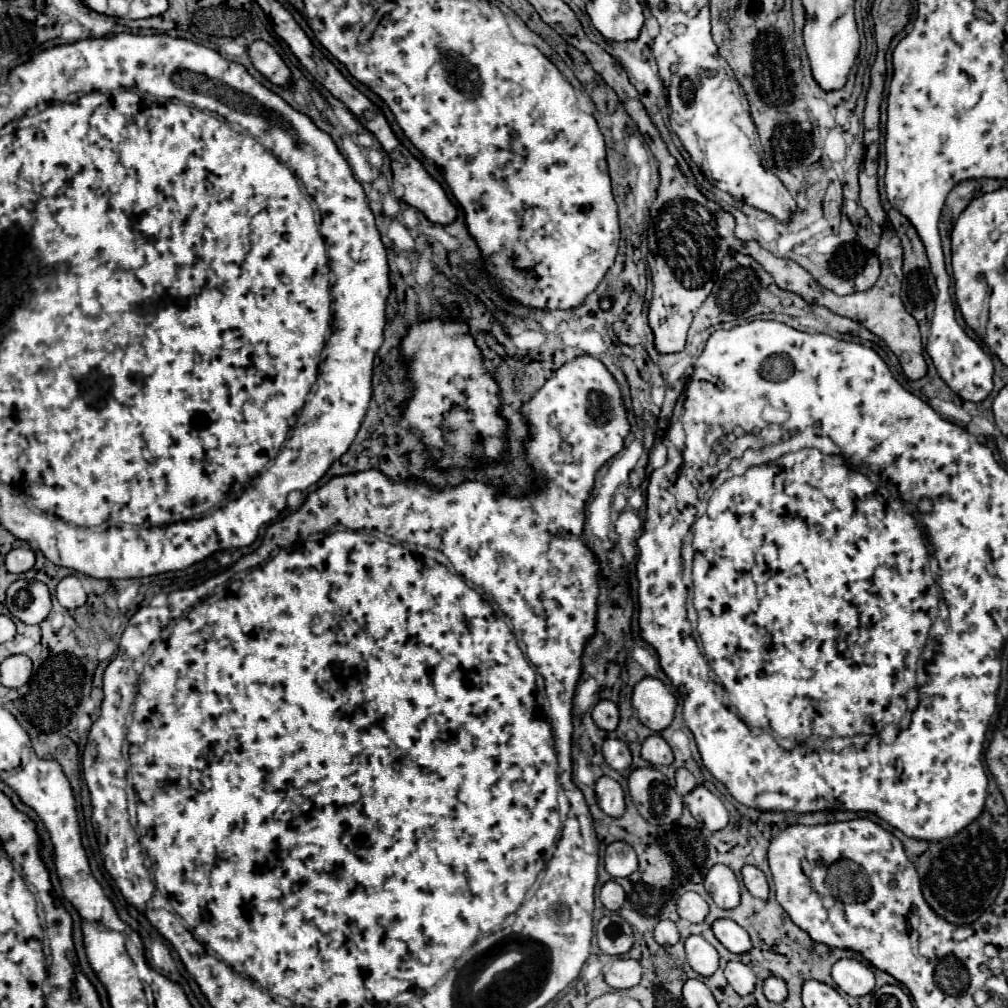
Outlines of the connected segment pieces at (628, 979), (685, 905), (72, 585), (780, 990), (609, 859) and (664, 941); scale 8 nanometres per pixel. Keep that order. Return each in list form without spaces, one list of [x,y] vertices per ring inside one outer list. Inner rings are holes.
[[[615,958],[605,970],[605,982],[615,990],[627,990],[641,980],[641,964],[633,958]]]
[[[685,892],[677,900],[677,912],[679,912],[679,916],[683,920],[703,922],[707,912],[709,912],[709,906],[707,906],[707,902],[697,892]]]
[[[67,576],[57,584],[55,598],[63,608],[79,608],[85,604],[87,594],[85,594],[83,584],[77,576]]]
[[[769,976],[763,980],[763,994],[771,1002],[783,1002],[787,998],[787,984],[781,978]]]
[[[611,842],[605,850],[605,868],[613,878],[625,878],[637,870],[635,850],[627,842]]]
[[[661,920],[661,922],[655,926],[653,936],[655,936],[655,940],[657,940],[661,946],[671,946],[671,944],[677,944],[677,942],[679,942],[677,924],[675,924],[673,920]]]

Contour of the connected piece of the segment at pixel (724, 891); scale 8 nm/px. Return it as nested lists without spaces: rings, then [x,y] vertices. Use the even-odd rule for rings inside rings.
[[[715,864],[705,876],[705,890],[719,908],[735,908],[739,904],[739,882],[729,866]]]

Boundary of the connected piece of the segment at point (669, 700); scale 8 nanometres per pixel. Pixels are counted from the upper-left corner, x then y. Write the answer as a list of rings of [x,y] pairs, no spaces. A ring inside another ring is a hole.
[[[645,676],[635,684],[631,704],[637,718],[645,726],[649,726],[653,732],[661,732],[671,724],[677,700],[661,680]]]

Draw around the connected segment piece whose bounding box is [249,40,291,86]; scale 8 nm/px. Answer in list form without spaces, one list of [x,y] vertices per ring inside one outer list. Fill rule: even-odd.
[[[255,40],[249,46],[249,58],[253,62],[253,66],[271,82],[279,84],[279,86],[289,86],[291,84],[291,72],[285,66],[285,62],[279,58],[279,54],[275,52],[273,46],[269,46],[263,40]]]

